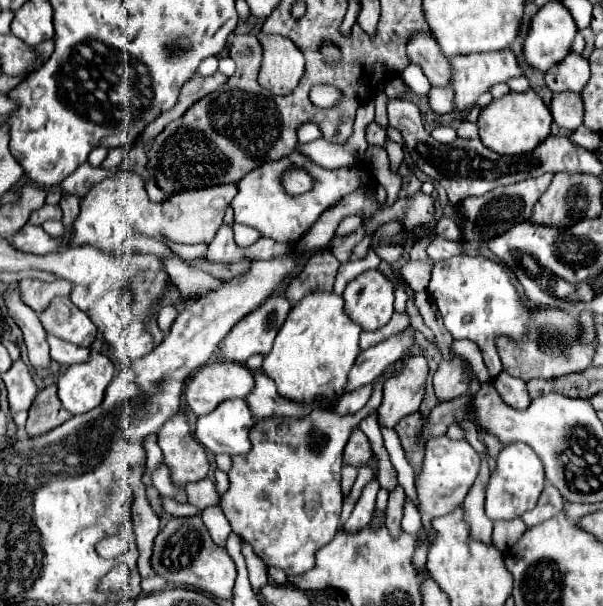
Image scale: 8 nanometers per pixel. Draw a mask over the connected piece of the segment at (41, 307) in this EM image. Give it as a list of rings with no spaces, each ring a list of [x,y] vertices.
[[[39,279],[21,281],[21,295],[37,315],[43,313],[55,297],[69,297],[71,291],[73,291],[73,285],[69,281],[53,281],[53,283],[45,283]]]

